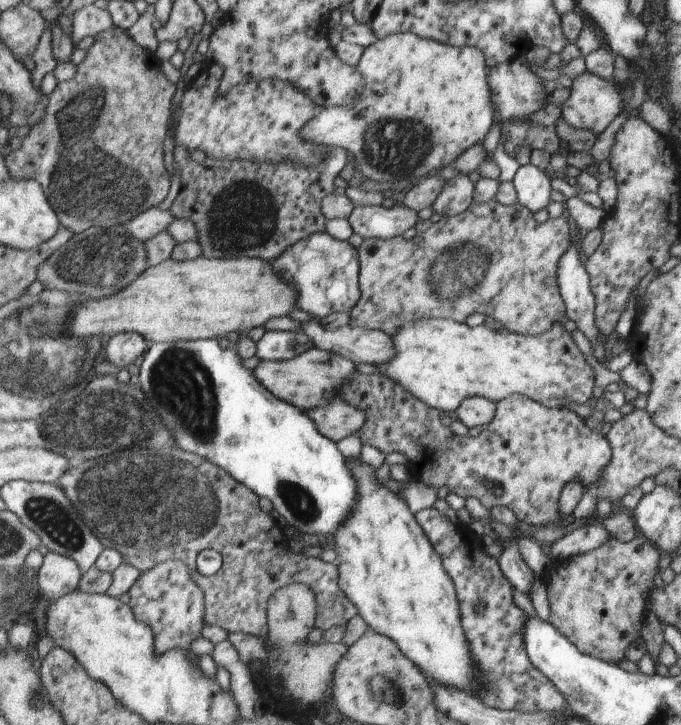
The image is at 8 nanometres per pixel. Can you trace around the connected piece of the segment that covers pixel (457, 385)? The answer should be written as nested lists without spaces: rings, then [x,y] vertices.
[[[450,318],[426,319],[407,323],[390,336],[396,355],[389,363],[377,365],[381,375],[399,383],[419,400],[445,414],[457,410],[463,400],[471,397],[483,397],[498,403],[506,396],[518,394],[530,397],[547,408],[565,409],[572,404],[583,404],[591,396],[593,370],[559,321],[555,321],[549,330],[533,336],[512,333],[503,328],[494,330],[484,325],[470,326]]]

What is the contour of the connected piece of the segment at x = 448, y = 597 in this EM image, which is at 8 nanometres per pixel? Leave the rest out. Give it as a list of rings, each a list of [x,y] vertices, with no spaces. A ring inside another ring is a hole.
[[[349,457],[346,467],[358,484],[358,499],[354,500],[355,512],[335,530],[333,542],[325,544],[333,548],[336,559],[338,589],[351,601],[356,614],[365,622],[368,630],[390,637],[419,668],[423,674],[437,684],[461,686],[467,692],[473,692],[477,686],[477,672],[471,664],[467,642],[463,640],[463,632],[459,626],[459,611],[456,592],[451,579],[443,570],[439,555],[433,550],[427,535],[414,519],[405,501],[375,479],[375,469],[362,463],[360,459]]]

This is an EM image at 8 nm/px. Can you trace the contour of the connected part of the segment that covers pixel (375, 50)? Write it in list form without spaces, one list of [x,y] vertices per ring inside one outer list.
[[[401,32],[401,34],[391,34],[385,36],[384,38],[377,38],[373,44],[365,46],[363,52],[361,52],[361,57],[356,65],[356,70],[359,72],[361,78],[364,81],[363,91],[360,96],[354,102],[352,107],[328,107],[320,108],[316,116],[309,118],[309,122],[301,128],[299,136],[311,144],[319,144],[323,146],[340,147],[347,152],[351,152],[351,156],[354,157],[355,162],[357,162],[357,173],[360,176],[365,176],[375,182],[390,182],[396,184],[402,180],[414,181],[423,179],[423,176],[429,174],[434,174],[434,172],[441,167],[447,166],[449,162],[457,159],[459,155],[467,151],[469,148],[473,147],[479,143],[483,136],[487,134],[489,126],[491,126],[491,107],[490,107],[490,89],[487,86],[485,78],[485,68],[483,68],[483,53],[480,49],[474,46],[462,46],[454,47],[451,45],[446,45],[440,43],[439,41],[434,41],[431,39],[422,39],[413,33]]]

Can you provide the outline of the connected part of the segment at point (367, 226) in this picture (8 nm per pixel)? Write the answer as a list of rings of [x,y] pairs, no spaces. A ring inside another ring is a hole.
[[[397,203],[392,208],[362,206],[353,208],[347,222],[354,234],[363,239],[388,239],[401,235],[418,221],[411,208]]]

